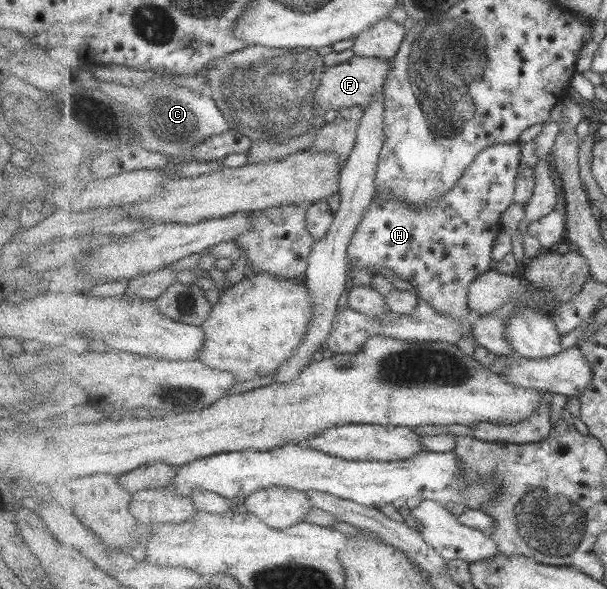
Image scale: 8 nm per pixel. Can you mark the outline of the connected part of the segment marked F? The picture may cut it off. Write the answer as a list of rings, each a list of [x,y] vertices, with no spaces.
[[[354,55],[340,65],[328,67],[323,72],[320,86],[317,88],[317,103],[323,110],[337,110],[361,106],[366,108],[375,98],[375,94],[383,92],[387,76],[391,72],[391,62],[379,57],[362,57]]]

